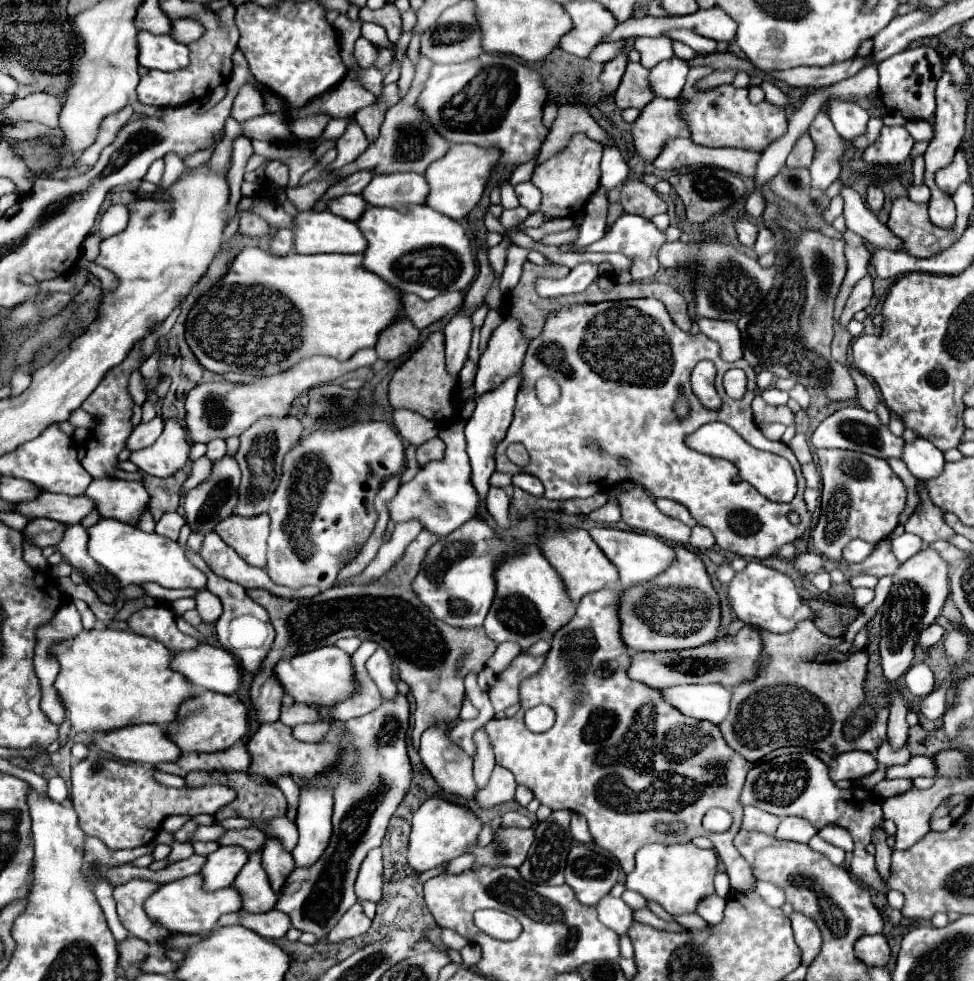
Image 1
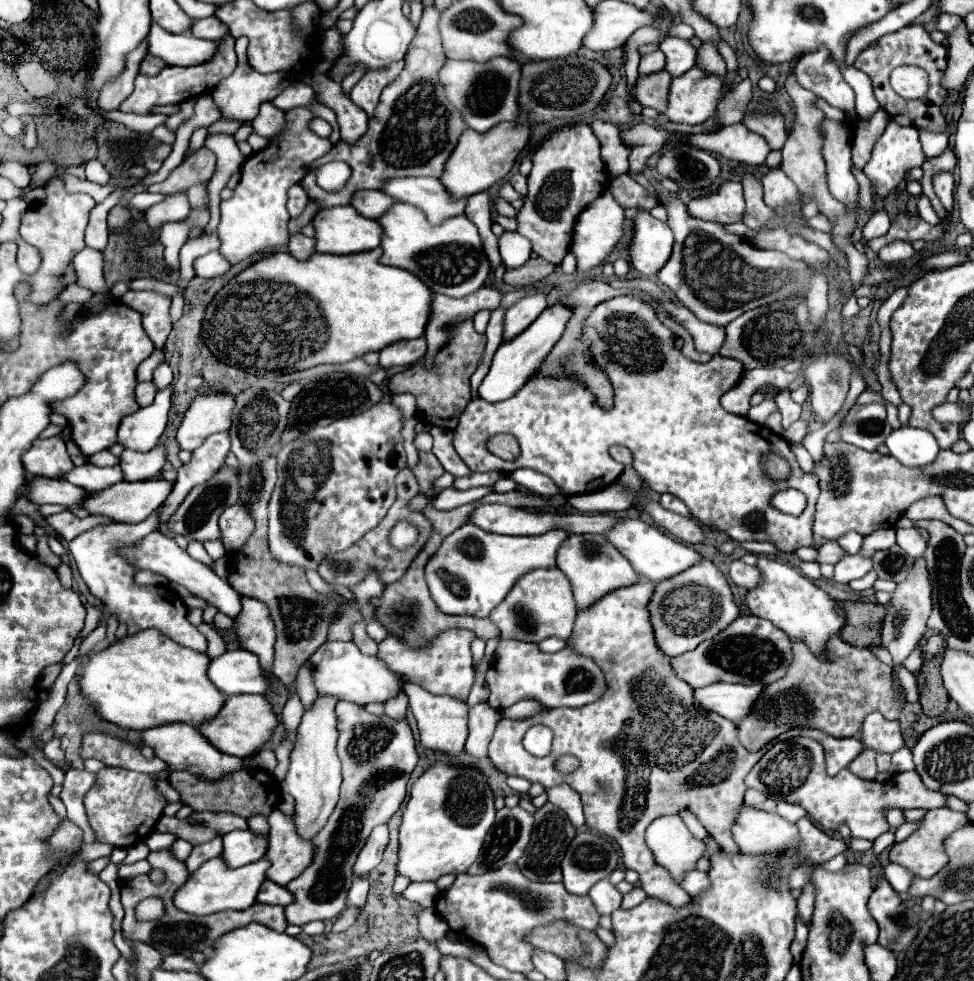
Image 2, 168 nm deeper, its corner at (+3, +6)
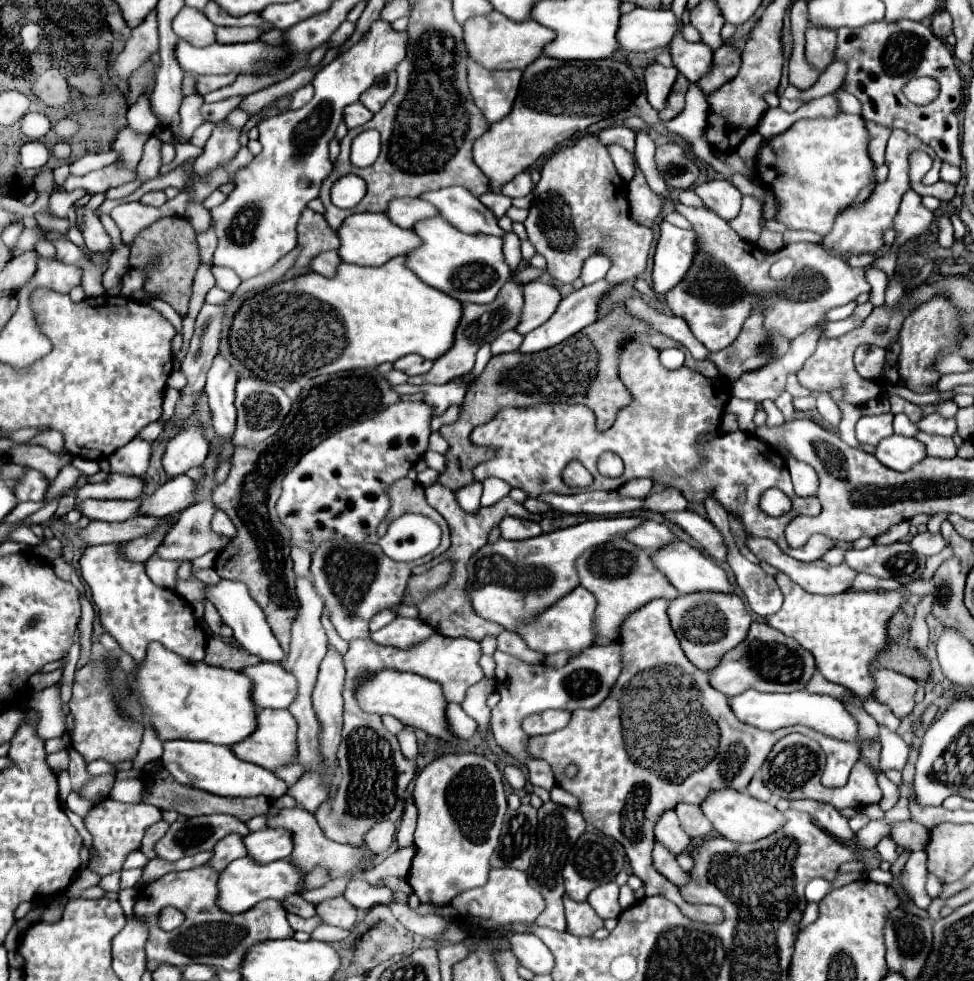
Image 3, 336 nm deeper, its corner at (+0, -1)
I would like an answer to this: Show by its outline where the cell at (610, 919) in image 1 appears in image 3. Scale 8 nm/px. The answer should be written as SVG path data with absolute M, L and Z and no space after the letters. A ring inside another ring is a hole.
M614 881L596 887L596 889L588 895L588 903L594 907L594 911L596 911L602 919L618 917L618 915L622 913L620 905L618 905L618 885L616 885Z

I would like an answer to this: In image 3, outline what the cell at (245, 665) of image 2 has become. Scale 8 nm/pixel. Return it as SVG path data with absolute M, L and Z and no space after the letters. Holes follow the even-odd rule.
M258 663L244 673L254 681L252 697L258 707L288 709L296 699L296 677L280 663Z

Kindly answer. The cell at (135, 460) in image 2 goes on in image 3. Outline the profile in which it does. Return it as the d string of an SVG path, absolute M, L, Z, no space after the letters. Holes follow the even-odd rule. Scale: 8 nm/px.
M108 475L100 483L88 483L76 493L74 507L82 505L86 499L138 499L142 495L144 481L128 475Z

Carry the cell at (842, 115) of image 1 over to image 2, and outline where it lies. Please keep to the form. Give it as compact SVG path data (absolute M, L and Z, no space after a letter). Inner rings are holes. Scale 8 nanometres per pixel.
M819 48L811 56L799 58L795 64L795 76L803 88L811 90L817 98L843 110L845 114L855 110L855 92L843 80L825 48Z

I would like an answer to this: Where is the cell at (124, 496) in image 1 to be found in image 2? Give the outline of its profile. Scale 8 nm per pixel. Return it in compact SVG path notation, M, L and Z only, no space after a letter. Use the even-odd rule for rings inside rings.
M85 464L81 468L73 468L73 472L69 476L65 476L65 480L69 480L71 484L83 488L83 490L101 490L105 486L117 484L121 480L125 480L121 466L111 466L111 468L99 468L93 464Z

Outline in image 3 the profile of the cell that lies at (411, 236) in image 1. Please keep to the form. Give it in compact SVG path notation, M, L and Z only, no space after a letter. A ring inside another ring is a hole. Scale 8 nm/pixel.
M442 217L418 223L414 229L420 239L424 239L424 247L412 251L412 255L406 255L408 267L426 285L440 289L462 303L492 303L500 287L512 277L512 271L504 261L502 237L466 235Z

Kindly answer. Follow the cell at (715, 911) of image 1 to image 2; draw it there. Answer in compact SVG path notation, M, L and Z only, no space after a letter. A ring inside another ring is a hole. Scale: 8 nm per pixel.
M691 870L685 880L681 882L681 888L691 896L691 898L697 898L703 890L709 890L711 886L711 880L707 876L707 872L699 872L699 870Z

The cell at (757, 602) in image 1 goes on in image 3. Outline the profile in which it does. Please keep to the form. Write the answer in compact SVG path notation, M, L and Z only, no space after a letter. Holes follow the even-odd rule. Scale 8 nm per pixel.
M780 573L776 581L784 593L784 605L776 615L768 617L766 621L774 629L796 639L802 647L812 651L820 673L828 681L850 689L856 697L864 701L866 711L878 723L896 731L900 719L892 713L888 705L880 703L874 697L876 681L872 677L872 667L876 663L876 657L888 649L888 623L894 617L894 613L898 613L900 607L906 603L906 593L904 591L864 591L864 593L844 591L838 595L812 595L784 573Z

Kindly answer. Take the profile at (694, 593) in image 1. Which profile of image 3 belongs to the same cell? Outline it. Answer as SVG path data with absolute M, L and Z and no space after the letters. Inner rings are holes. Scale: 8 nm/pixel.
M696 593L696 595L680 595L670 601L668 617L676 637L688 659L702 671L712 671L724 657L724 653L732 651L738 643L748 635L752 617L748 615L742 599L738 595L714 595L714 593Z

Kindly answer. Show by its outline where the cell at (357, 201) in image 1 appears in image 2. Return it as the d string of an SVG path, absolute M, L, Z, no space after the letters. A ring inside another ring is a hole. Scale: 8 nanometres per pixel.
M381 190L373 192L355 192L351 198L351 206L361 212L365 218L375 218L381 216L395 200L391 196L385 196Z

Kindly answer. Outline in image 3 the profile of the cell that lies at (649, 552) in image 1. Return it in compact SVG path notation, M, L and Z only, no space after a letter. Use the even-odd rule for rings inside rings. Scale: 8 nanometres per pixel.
M676 541L670 543L658 551L652 553L652 561L656 563L656 567L660 567L660 571L664 571L664 575L668 575L670 583L682 593L736 593L736 587L728 581L726 571L716 565L716 561L712 561L706 553L702 553L700 549L684 543L684 541Z

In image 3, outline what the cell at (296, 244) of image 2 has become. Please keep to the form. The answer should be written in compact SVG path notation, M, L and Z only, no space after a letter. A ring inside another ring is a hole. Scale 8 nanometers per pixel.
M326 251L326 253L320 253L312 261L310 269L316 271L316 273L320 273L320 275L324 275L324 277L334 277L340 263L342 263L342 259L340 259L340 255L336 251Z

